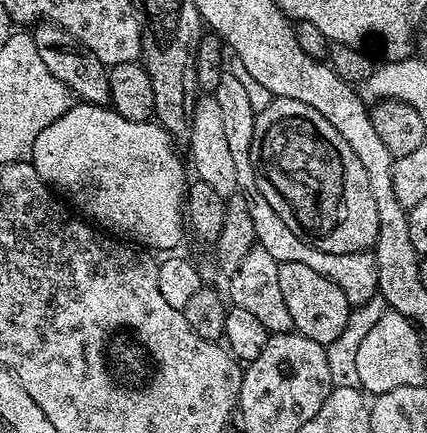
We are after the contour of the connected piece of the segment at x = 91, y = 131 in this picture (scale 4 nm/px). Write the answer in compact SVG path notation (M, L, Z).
M79 102L71 105L60 118L53 120L49 128L41 128L41 136L33 140L33 152L29 161L37 176L41 176L41 180L46 182L56 195L66 199L84 219L90 220L96 227L115 236L126 236L132 243L148 251L171 252L182 240L183 230L185 234L183 203L189 181L184 159L183 162L179 159L175 149L176 143L166 128L154 120L130 122L107 106Z

